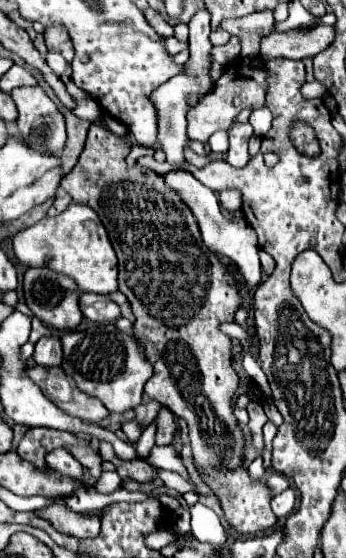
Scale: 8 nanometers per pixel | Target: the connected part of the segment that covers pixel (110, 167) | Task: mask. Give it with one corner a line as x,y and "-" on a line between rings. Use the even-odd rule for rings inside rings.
91,123
85,149
73,171
61,179
61,187
73,197
73,201
95,209
109,233
119,259
119,291
127,295
135,315
133,337
143,347
145,359
153,365
153,377
147,381
147,395
187,421
195,465
203,473
203,479
213,483
213,491
221,499
227,523
241,535
257,533
257,529
273,527
277,521
269,507
273,495
263,481
253,483
249,473
241,467
243,435
237,429
237,419
233,415
239,377
231,369
231,339
219,331
221,321
233,321
241,295
233,277
227,275
225,265
203,245
197,221
189,207
185,207
173,191
167,191
161,177
151,169
125,165
129,147
131,145
123,137
111,133
105,125

